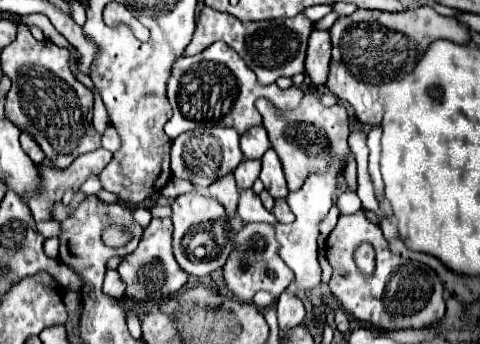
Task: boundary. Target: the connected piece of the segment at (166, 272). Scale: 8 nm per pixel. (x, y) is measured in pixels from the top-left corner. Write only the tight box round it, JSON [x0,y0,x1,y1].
[118,218,188,310]

